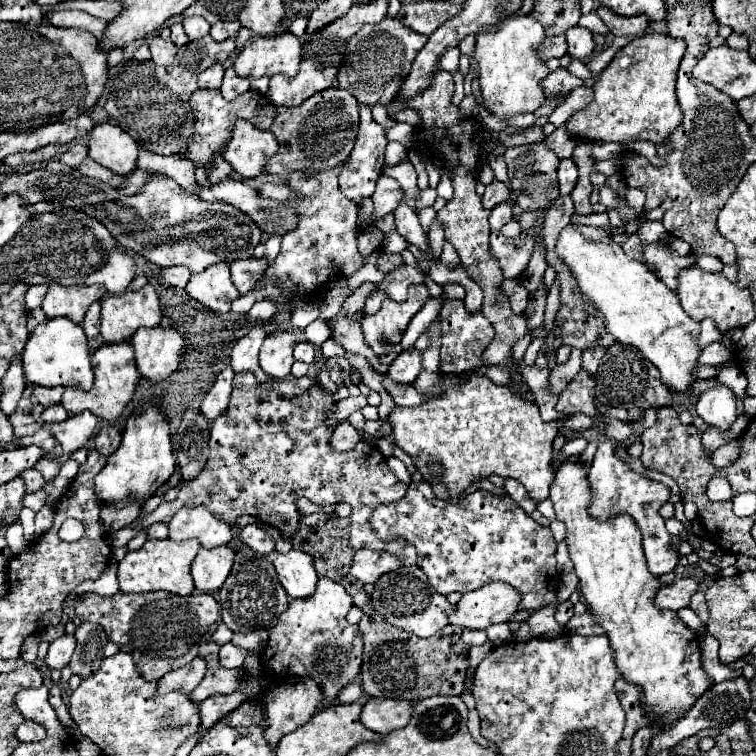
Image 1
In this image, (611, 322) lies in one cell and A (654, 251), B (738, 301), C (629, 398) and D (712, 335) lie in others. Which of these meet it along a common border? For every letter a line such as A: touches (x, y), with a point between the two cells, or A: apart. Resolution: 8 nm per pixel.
A: touches (663, 282)
B: touches (684, 309)
C: touches (649, 361)
D: touches (697, 336)

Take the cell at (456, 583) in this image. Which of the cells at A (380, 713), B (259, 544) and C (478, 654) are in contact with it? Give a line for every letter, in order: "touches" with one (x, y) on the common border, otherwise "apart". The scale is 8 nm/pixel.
A: apart
B: apart
C: apart

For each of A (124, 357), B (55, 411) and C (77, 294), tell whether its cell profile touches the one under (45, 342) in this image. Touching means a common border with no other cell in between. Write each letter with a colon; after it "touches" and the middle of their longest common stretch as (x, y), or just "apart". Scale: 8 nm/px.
A: touches (92, 381)
B: apart
C: touches (66, 318)

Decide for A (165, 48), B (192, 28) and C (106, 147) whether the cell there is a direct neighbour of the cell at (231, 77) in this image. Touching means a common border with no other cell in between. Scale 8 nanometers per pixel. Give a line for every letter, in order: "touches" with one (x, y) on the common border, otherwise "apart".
A: apart
B: apart
C: apart

